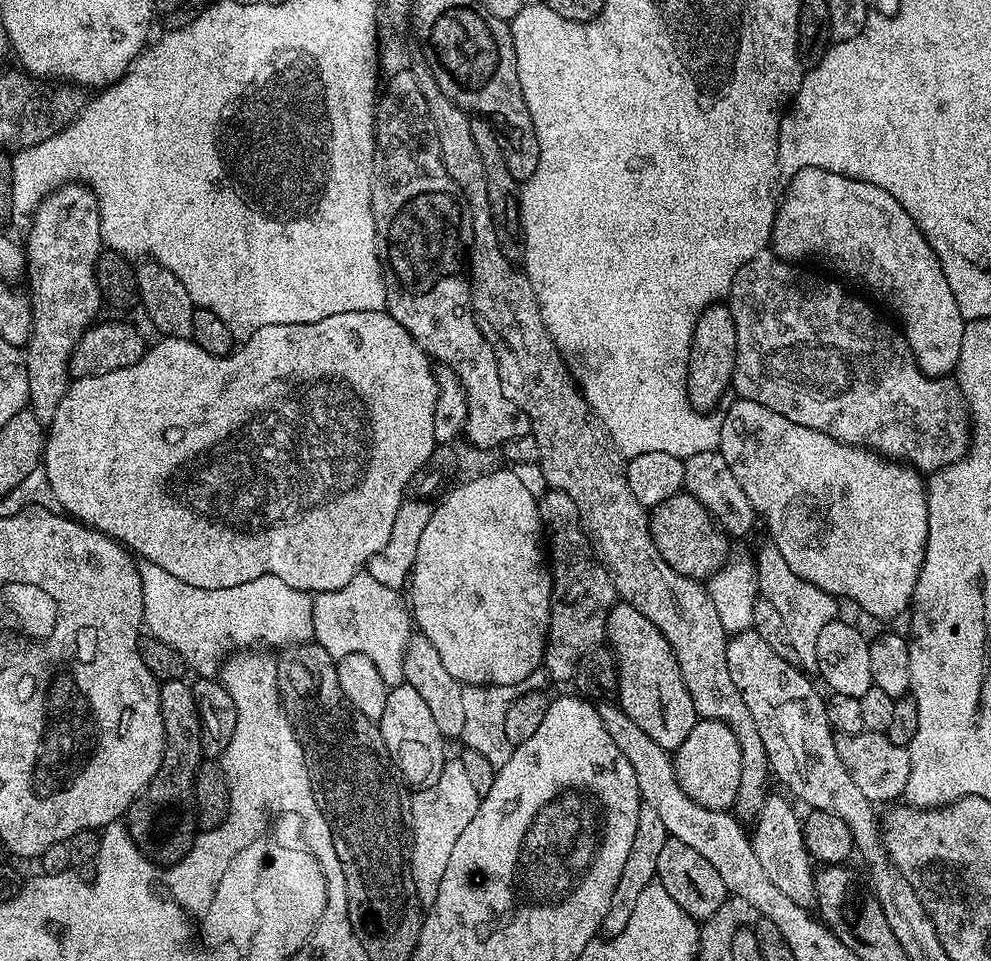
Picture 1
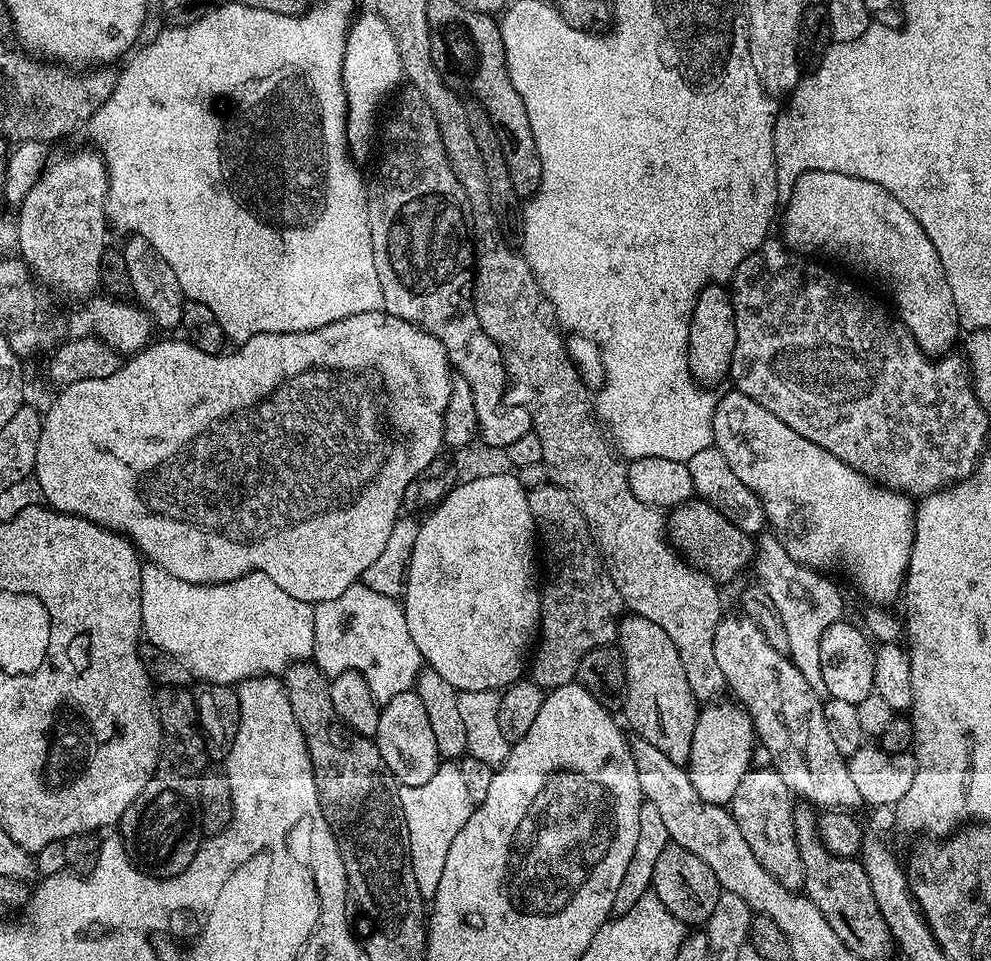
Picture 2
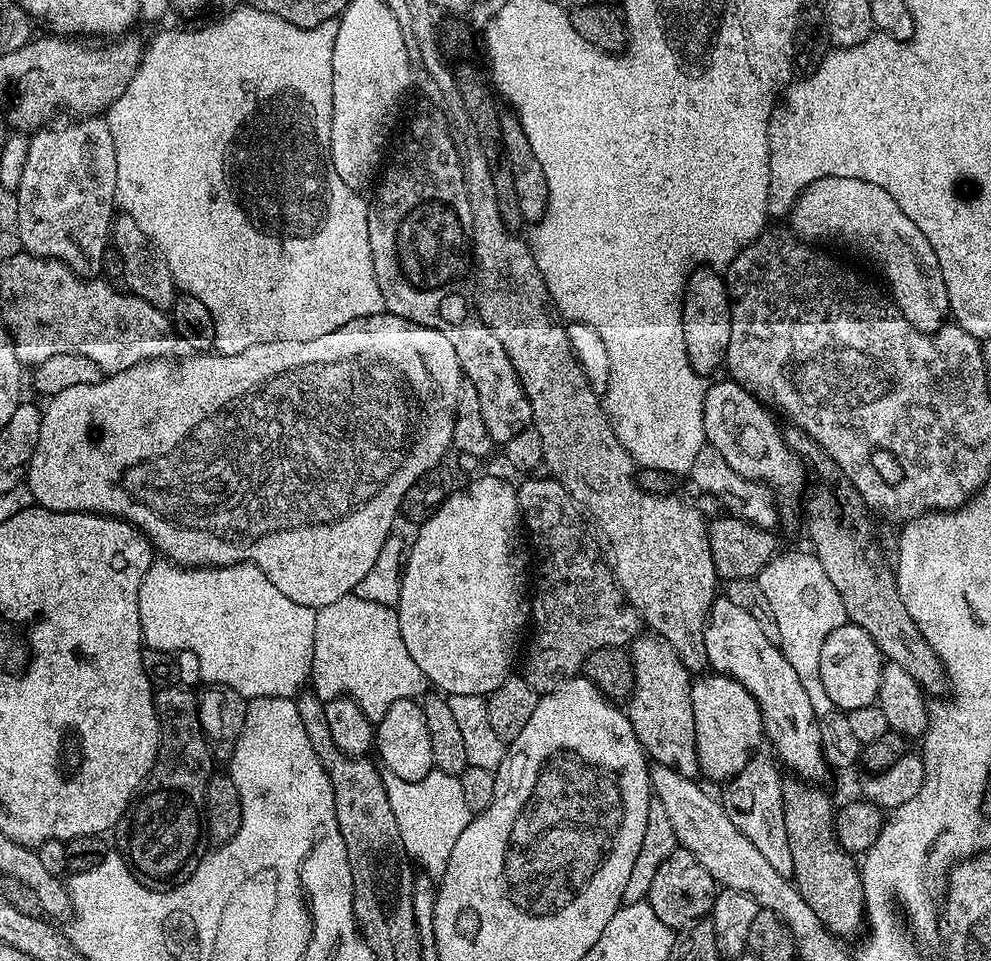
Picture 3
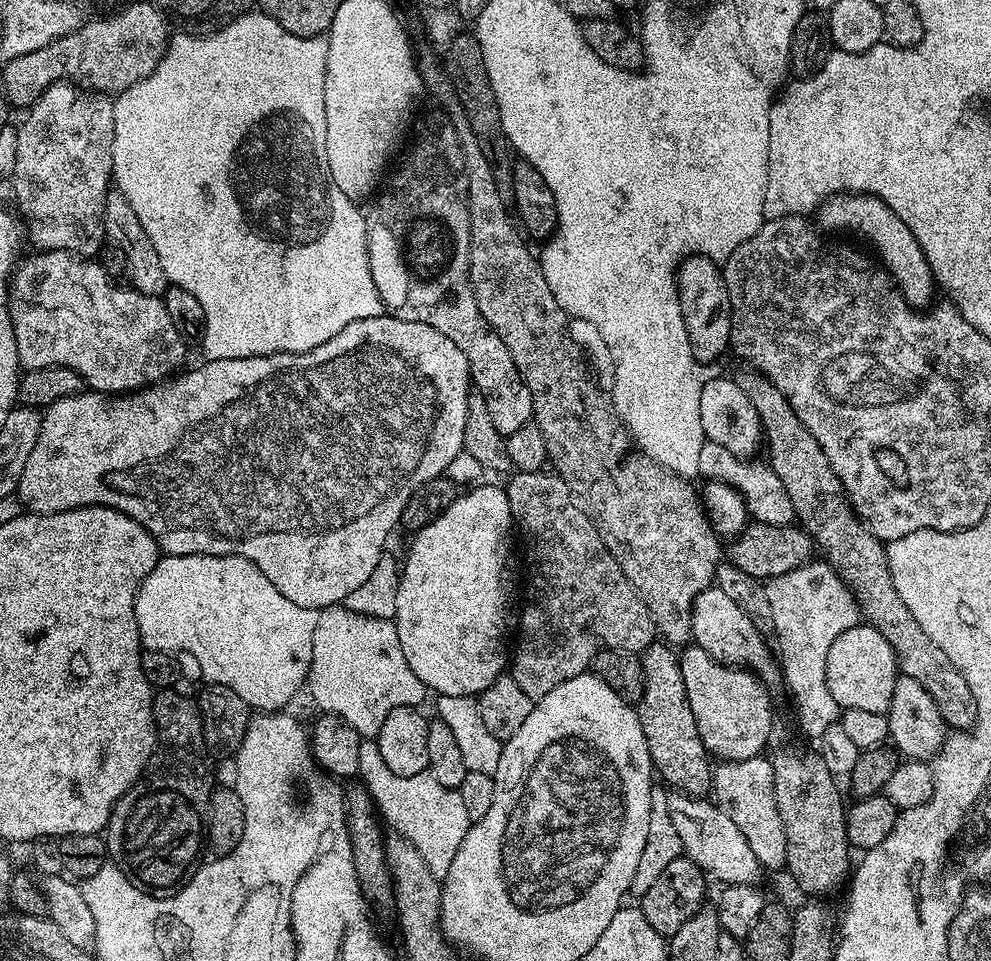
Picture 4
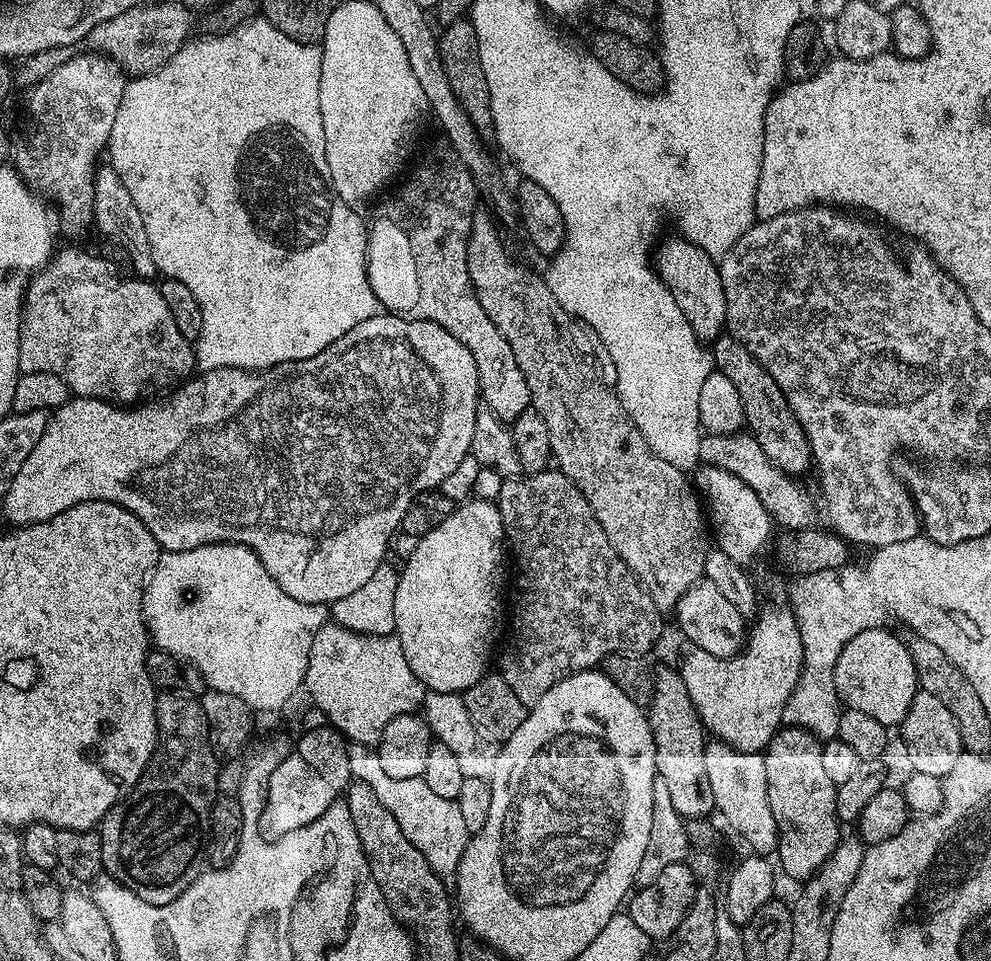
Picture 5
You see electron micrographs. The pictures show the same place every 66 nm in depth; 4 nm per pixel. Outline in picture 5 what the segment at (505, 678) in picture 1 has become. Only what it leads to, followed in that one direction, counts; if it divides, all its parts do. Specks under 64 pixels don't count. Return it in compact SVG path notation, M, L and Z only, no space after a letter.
M472 498L453 507L444 520L420 537L414 554L403 561L394 590L394 634L400 640L402 654L406 654L406 662L410 662L410 670L414 670L425 689L463 694L489 671L488 663L491 660L493 663L498 648L492 640L493 632L502 632L500 619L506 616L504 556L506 560L506 537L499 507Z

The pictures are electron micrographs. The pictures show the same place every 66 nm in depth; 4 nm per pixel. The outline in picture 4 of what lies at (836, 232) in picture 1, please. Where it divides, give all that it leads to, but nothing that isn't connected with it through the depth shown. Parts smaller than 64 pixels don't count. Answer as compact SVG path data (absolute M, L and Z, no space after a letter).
M841 192L838 196L828 197L820 205L814 220L828 234L836 234L832 232L864 232L865 242L876 247L875 255L882 261L883 267L888 269L888 275L895 280L896 287L900 289L900 293L906 298L910 307L924 310L933 303L932 295L938 292L938 285L936 277L932 275L930 262L926 258L922 246L918 244L918 238L914 238L914 234L910 234L910 226L906 226L906 222L902 222L902 218L898 218L898 214L894 214L894 210L890 210L890 206L886 206L886 202L882 202L877 196L869 196L867 192Z

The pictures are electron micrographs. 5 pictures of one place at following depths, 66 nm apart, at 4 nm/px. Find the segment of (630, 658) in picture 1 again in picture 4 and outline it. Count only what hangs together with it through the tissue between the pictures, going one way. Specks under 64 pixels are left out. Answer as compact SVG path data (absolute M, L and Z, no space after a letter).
M654 642L640 656L644 667L644 693L638 705L642 734L650 746L653 769L665 785L686 796L707 797L712 791L713 761L698 734L698 722L690 710L686 682L682 682L679 655L667 643Z

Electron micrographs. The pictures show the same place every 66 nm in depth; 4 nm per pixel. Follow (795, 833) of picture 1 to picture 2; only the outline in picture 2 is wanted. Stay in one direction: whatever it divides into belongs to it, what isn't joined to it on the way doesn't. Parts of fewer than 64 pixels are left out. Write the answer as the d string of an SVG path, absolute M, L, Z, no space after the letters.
M756 766L744 775L742 783L738 785L738 790L734 790L730 811L734 822L738 822L738 830L742 830L742 838L746 838L750 850L754 850L754 858L758 858L758 862L762 862L762 866L766 866L766 870L770 870L770 874L778 878L778 882L782 882L782 886L800 890L804 886L804 875L802 874L800 847L794 838L793 807L794 797L792 791L786 786L786 782L782 782L782 774L778 774L771 766L765 766L765 768Z

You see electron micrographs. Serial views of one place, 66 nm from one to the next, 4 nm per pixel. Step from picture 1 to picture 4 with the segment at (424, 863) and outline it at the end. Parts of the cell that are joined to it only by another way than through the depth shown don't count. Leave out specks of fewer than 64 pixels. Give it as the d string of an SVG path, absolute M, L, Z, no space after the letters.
M372 738L361 739L358 746L358 780L371 796L383 823L389 829L392 827L391 831L395 835L411 842L414 850L422 854L430 874L442 882L446 874L450 874L454 854L458 854L458 846L462 846L462 838L466 838L470 827L466 806L462 803L459 791L442 786L429 774L394 774L386 766L375 739Z

